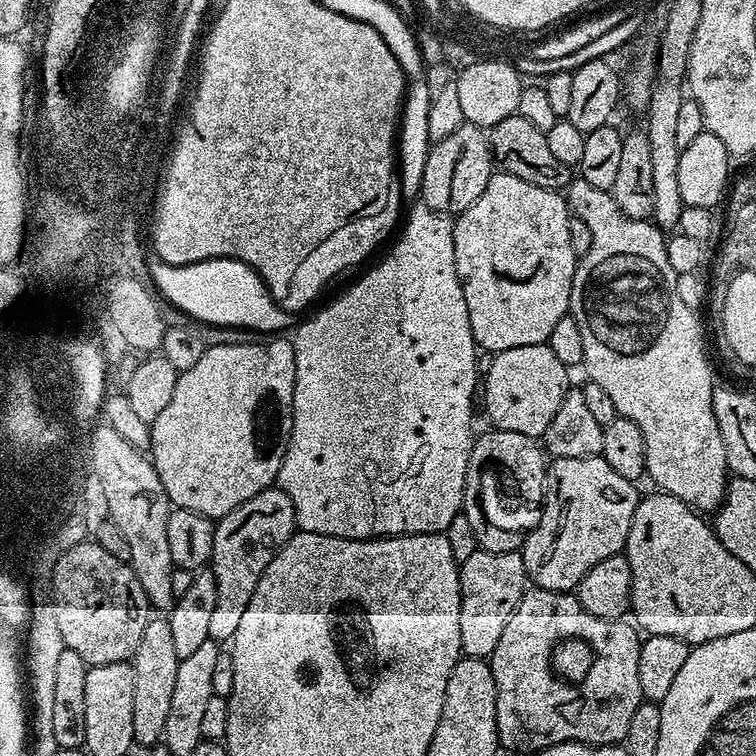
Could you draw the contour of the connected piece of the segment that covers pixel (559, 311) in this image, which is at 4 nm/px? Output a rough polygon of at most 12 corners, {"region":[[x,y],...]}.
{"region":[[493,171],[455,217],[477,349],[547,344],[578,257],[559,191]]}

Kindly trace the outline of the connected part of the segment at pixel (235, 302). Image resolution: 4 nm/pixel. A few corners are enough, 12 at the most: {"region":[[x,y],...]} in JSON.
{"region":[[147,262],[193,321],[280,334],[289,312],[242,262]]}

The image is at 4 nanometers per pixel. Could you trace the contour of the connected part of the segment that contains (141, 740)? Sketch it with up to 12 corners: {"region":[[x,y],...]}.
{"region":[[151,617],[132,659],[134,742],[164,735],[180,659],[167,617]]}

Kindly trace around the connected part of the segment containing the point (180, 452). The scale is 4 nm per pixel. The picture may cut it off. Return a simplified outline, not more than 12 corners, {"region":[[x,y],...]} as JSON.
{"region":[[291,339],[205,347],[151,424],[169,501],[218,522],[273,487]]}

